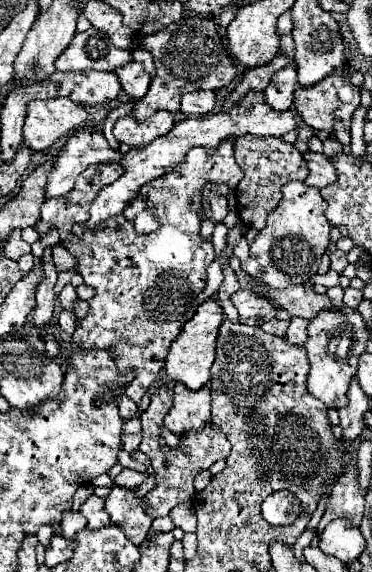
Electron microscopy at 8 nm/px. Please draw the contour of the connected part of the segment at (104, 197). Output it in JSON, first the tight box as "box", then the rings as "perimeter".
{"box":[73,91,297,237],"perimeter":[[[249,91],[233,109],[229,109],[225,113],[179,121],[179,123],[175,123],[175,127],[171,129],[171,133],[167,133],[167,135],[151,141],[143,149],[131,149],[131,151],[127,151],[123,155],[123,159],[119,161],[119,165],[123,165],[123,175],[117,181],[113,181],[111,185],[105,185],[97,193],[95,201],[91,203],[87,223],[77,225],[73,229],[73,233],[81,237],[85,229],[99,225],[99,223],[107,221],[113,215],[123,213],[127,209],[129,201],[139,193],[139,189],[143,185],[147,185],[149,181],[153,181],[153,179],[157,179],[161,175],[167,175],[173,167],[177,167],[179,163],[183,163],[183,159],[185,159],[185,155],[187,155],[187,151],[191,147],[203,145],[209,151],[213,151],[227,137],[239,137],[239,135],[245,135],[245,133],[251,133],[255,137],[267,137],[267,135],[283,137],[287,131],[291,131],[295,127],[297,127],[297,115],[295,115],[295,111],[273,111],[271,107],[265,105],[263,92],[257,91]]]}

